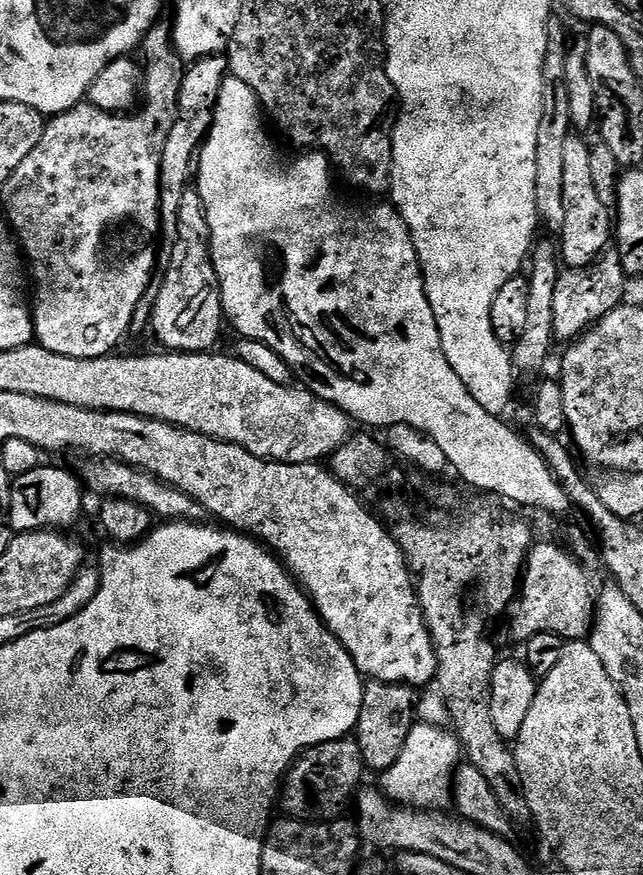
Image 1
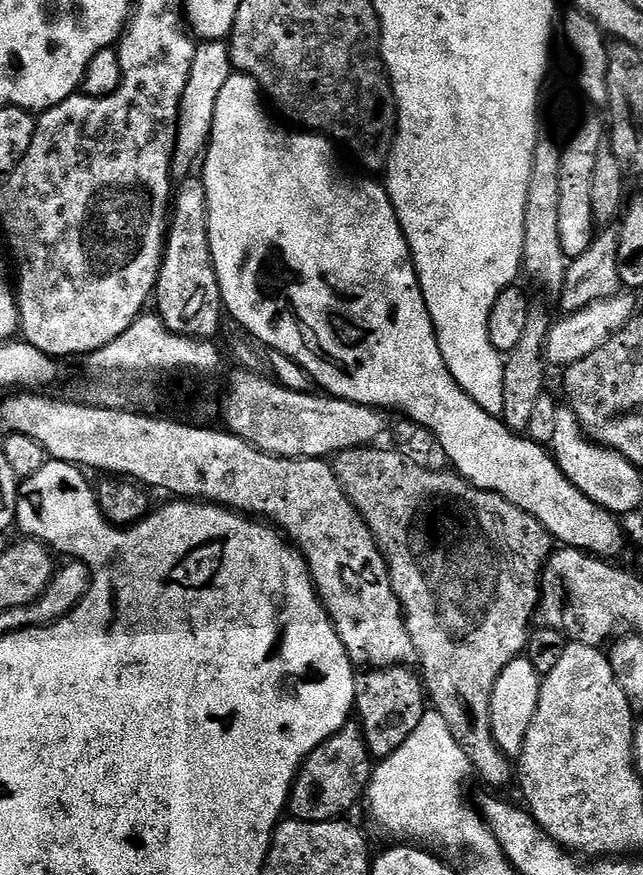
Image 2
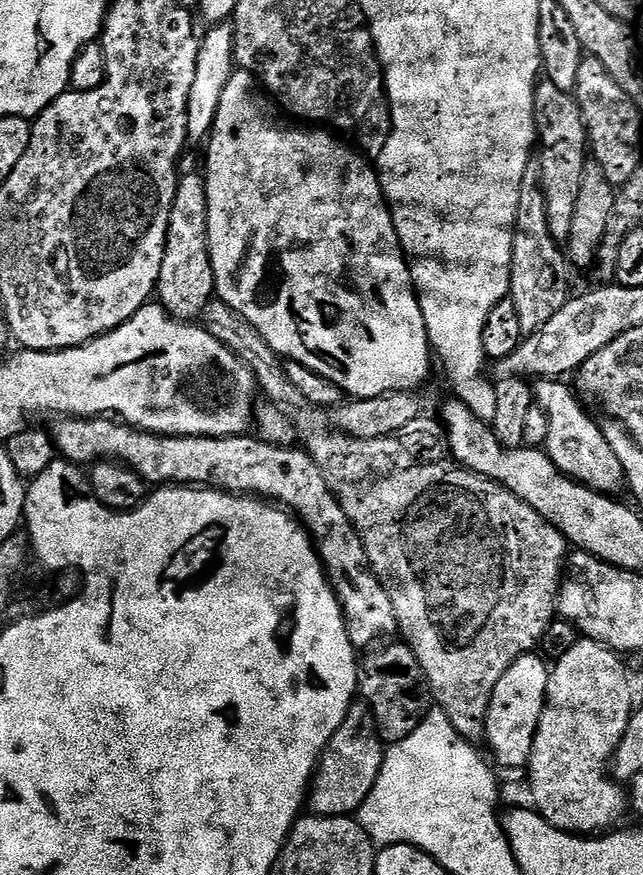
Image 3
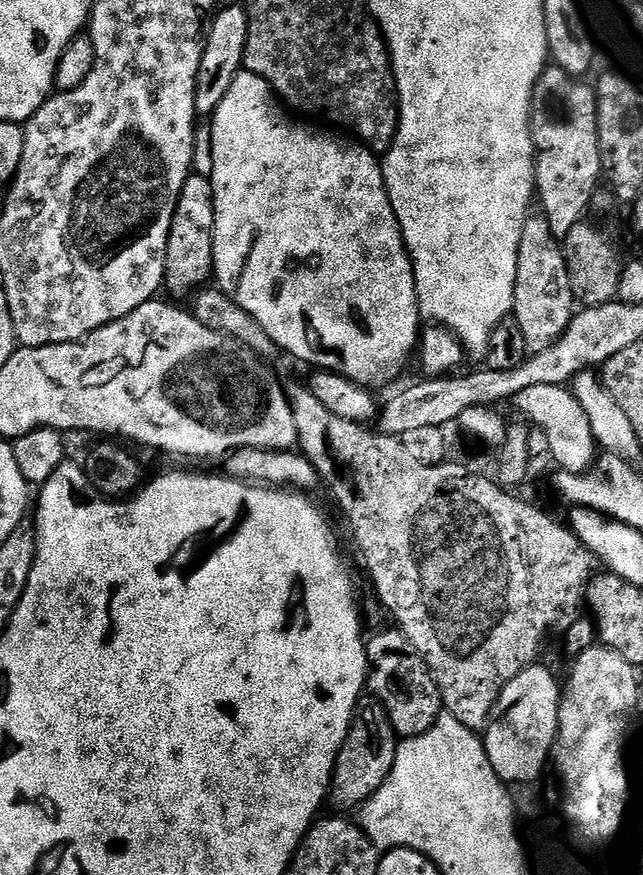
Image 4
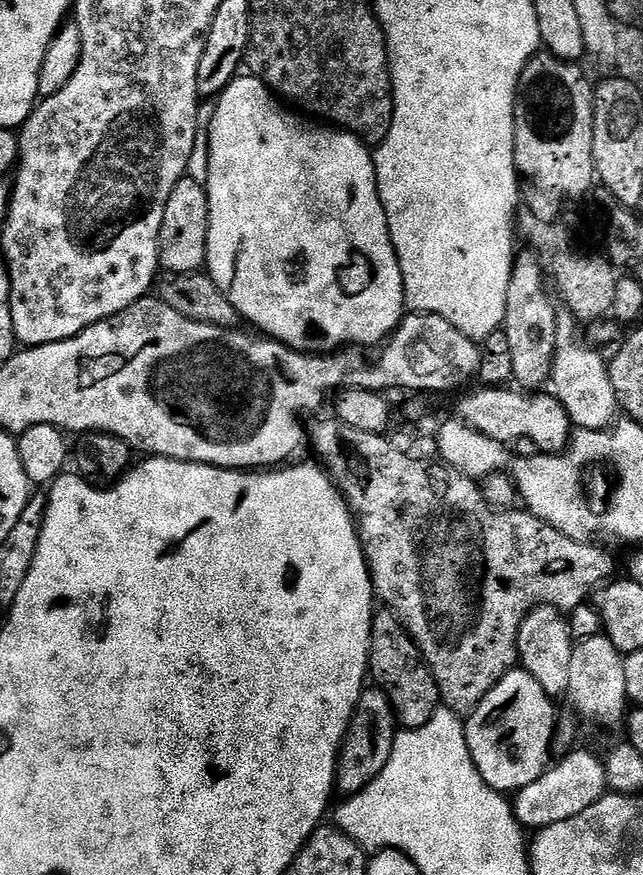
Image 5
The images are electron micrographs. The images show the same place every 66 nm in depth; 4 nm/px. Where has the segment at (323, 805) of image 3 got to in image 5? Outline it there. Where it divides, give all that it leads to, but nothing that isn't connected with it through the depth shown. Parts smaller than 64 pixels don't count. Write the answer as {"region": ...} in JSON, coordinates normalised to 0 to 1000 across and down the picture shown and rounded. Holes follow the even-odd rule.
{"region":[[[568,785],[554,805],[547,824],[541,827],[541,839],[529,855],[529,866],[523,870],[521,904],[535,905],[537,911],[544,911],[575,898],[575,894],[582,894],[588,885],[600,880],[600,871],[607,871],[617,835],[619,824],[607,798],[588,785]]]}

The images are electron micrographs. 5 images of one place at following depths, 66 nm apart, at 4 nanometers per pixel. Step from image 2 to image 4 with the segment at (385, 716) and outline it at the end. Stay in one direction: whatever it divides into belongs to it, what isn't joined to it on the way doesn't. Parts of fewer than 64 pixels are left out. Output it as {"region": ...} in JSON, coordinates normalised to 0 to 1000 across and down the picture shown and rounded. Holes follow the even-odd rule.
{"region":[[[605,715],[599,722],[588,723],[580,731],[577,728],[569,739],[572,743],[571,790],[583,795],[586,805],[593,805],[600,811],[603,823],[616,835],[617,842],[633,843],[663,839],[663,834],[669,834],[669,830],[675,830],[675,825],[686,818],[687,806],[678,777],[672,774],[672,767],[663,761],[659,753],[644,743],[644,738],[638,738],[631,725],[625,725],[614,715]]]}

